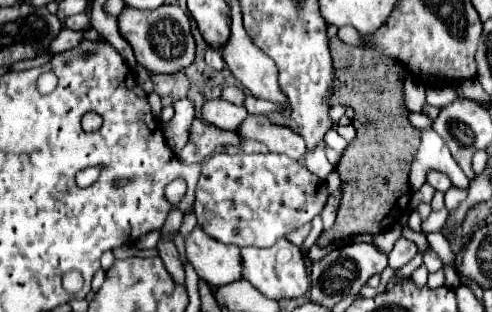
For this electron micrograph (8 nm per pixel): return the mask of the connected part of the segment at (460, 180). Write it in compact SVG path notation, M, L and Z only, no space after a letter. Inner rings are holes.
M422 131L422 145L414 157L409 174L412 193L425 183L429 170L445 173L455 187L467 189L469 186L470 180L450 157L446 143L434 131Z

